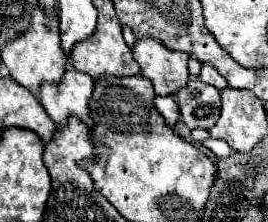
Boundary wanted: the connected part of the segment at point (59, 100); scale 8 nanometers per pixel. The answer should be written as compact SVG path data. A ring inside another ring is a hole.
M66 68L62 84L42 84L38 100L58 126L66 124L66 118L70 114L76 114L82 122L92 126L92 120L88 116L90 96L92 96L90 76L74 68Z

